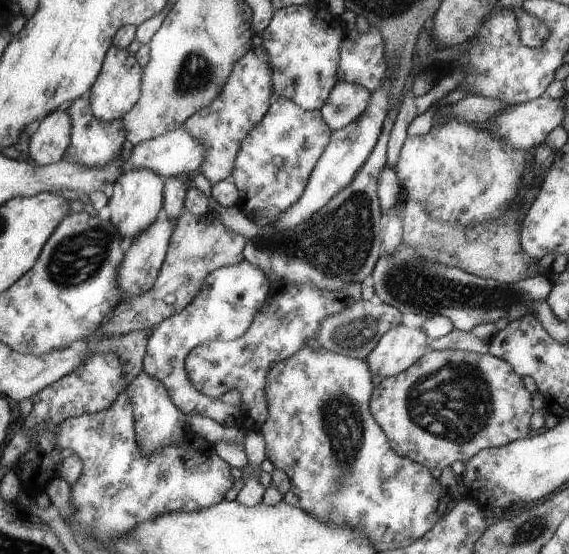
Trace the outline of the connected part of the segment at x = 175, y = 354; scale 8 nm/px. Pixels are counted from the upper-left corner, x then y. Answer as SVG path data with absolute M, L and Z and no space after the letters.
M244 260L212 271L202 291L190 306L169 316L150 331L143 371L166 386L172 402L185 415L208 417L223 427L240 427L242 400L236 388L216 398L201 393L186 371L187 356L204 341L233 341L240 338L253 323L256 313L270 294L271 281L264 269Z

